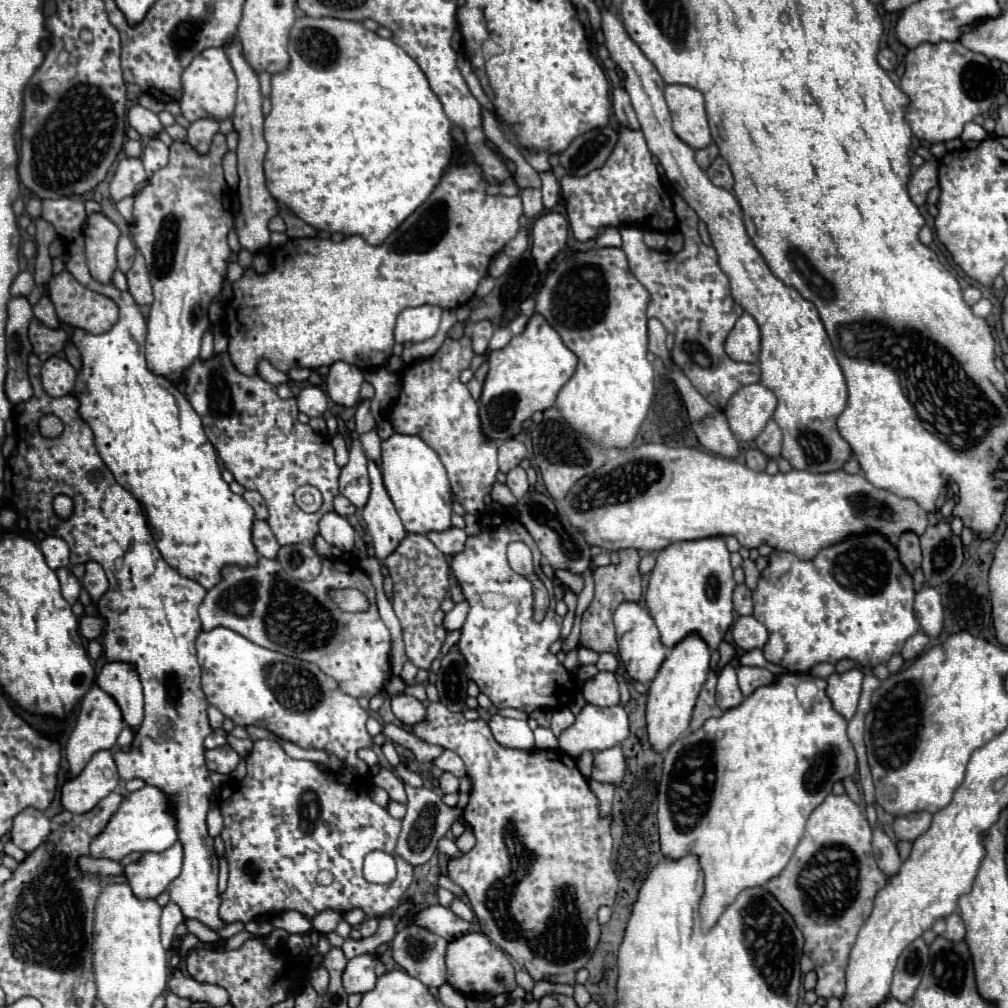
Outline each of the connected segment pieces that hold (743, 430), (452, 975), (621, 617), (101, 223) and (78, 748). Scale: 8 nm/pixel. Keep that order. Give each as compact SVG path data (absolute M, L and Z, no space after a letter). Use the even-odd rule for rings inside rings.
M763 384L739 388L725 406L725 416L737 440L755 440L777 408L777 396Z
M467 932L451 940L447 946L445 964L447 964L447 984L451 984L463 996L477 996L477 994L497 996L517 986L515 970L511 966L509 956L501 948L497 948L483 932ZM497 976L501 976L501 982L497 982Z
M623 602L615 610L615 631L618 642L618 656L623 660L629 676L637 682L651 682L661 666L661 662L667 658L667 648L661 642L659 630L645 606L639 602Z
M91 214L85 228L85 254L91 276L101 284L111 284L117 268L115 246L119 240L119 228L103 214Z
M97 684L85 694L83 702L81 702L81 710L79 710L79 716L77 716L77 724L67 740L67 746L65 746L65 754L67 754L67 760L69 760L69 772L71 776L79 774L85 764L91 760L91 756L99 750L111 750L117 742L117 736L119 732L125 728L125 720L123 720L123 714L121 714L121 708L119 704L113 700L113 696L109 696L107 692L103 692Z

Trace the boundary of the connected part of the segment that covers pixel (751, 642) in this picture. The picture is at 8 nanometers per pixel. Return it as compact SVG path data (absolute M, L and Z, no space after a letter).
M741 616L733 624L733 640L745 652L753 648L763 648L767 642L767 628L753 616Z

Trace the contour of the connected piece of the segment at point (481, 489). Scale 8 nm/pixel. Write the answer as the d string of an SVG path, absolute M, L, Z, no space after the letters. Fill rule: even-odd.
M463 334L459 340L445 338L433 356L407 366L403 370L401 390L397 402L391 408L389 422L397 434L419 436L439 454L443 466L447 468L457 502L465 508L465 512L481 516L487 508L485 496L491 494L499 468L497 442L483 434L479 404L469 394L467 386L459 380L461 372L469 368L473 356L475 352L471 348L471 338Z

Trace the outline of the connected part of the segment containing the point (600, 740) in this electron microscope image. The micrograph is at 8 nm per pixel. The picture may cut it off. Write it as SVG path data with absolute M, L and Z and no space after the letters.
M587 704L577 720L559 736L559 748L577 758L585 750L607 750L621 744L629 736L629 718L623 706L601 708Z

